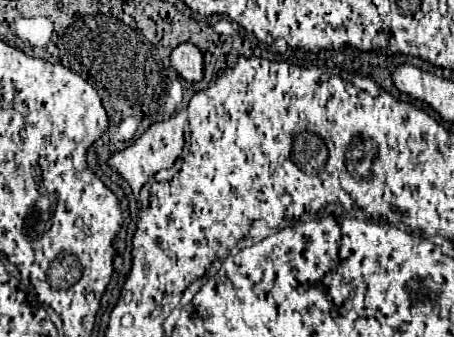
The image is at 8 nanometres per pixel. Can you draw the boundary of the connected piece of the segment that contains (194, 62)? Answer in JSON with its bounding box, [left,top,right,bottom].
[171,44,203,82]

